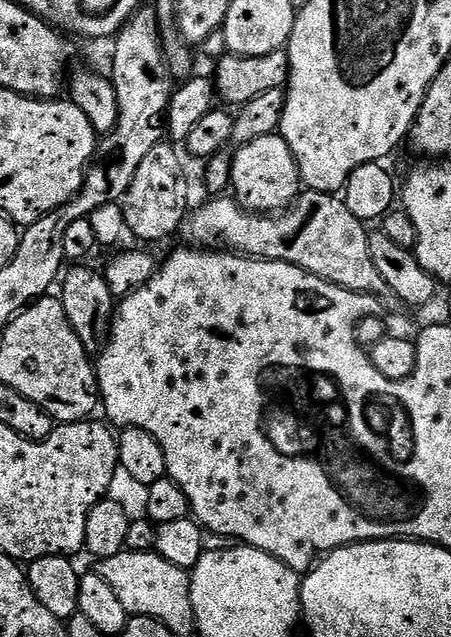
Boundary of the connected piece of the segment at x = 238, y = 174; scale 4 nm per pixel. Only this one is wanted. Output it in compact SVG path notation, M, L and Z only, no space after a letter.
M278 134L259 136L254 138L249 144L239 145L235 149L232 158L232 182L230 188L234 193L236 203L250 212L275 214L281 208L288 207L296 199L302 188L298 166L296 165L294 154L290 154L290 146L286 146L286 142Z

